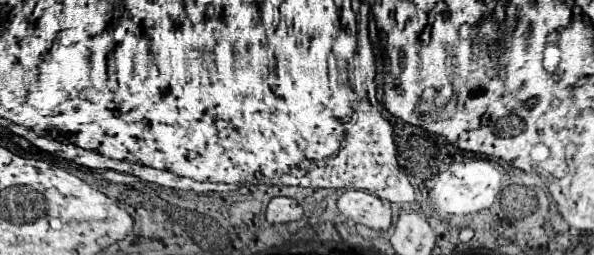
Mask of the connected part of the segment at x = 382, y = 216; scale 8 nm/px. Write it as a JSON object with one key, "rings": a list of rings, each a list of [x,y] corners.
{"rings":[[[349,189],[339,197],[337,207],[347,219],[353,219],[355,223],[361,223],[371,229],[387,231],[391,225],[391,205],[383,203],[371,193]]]}

